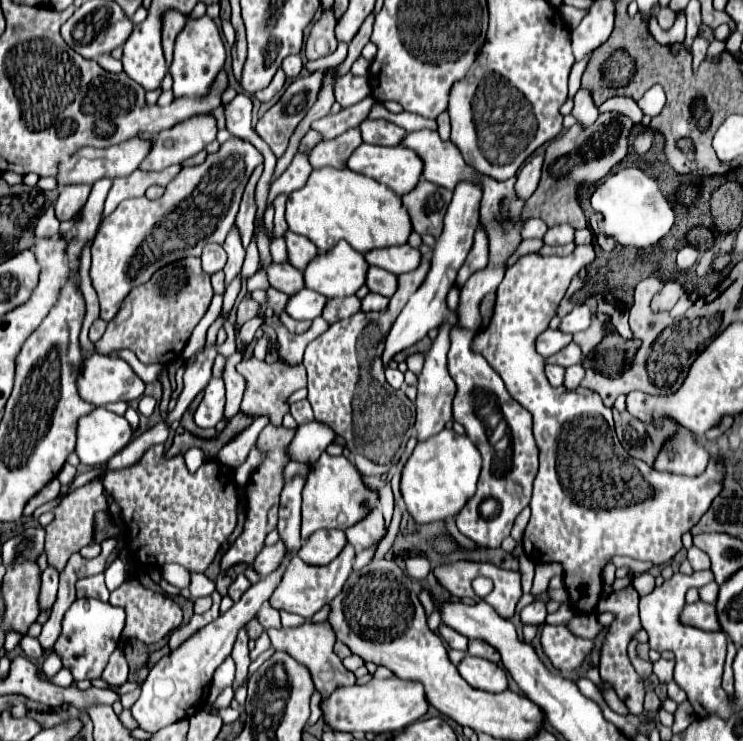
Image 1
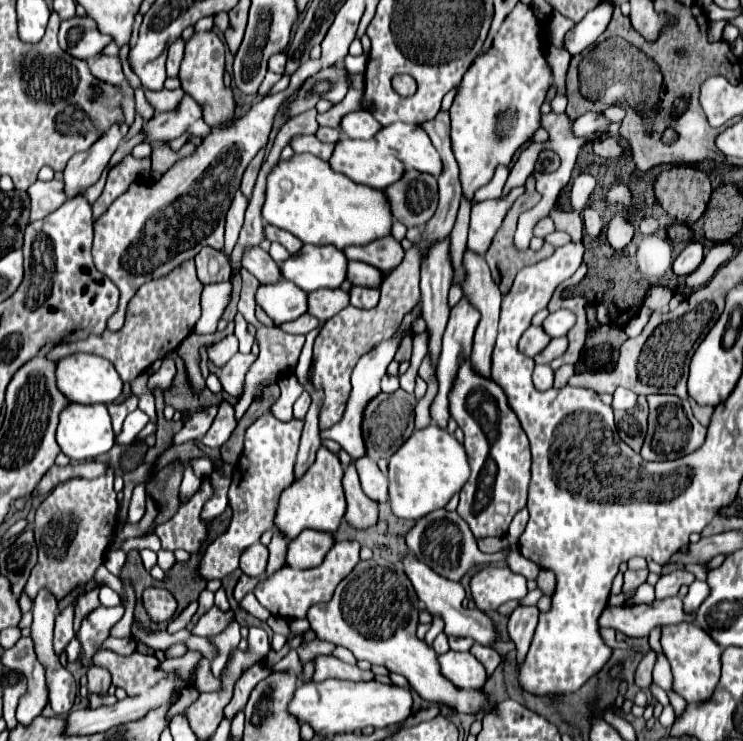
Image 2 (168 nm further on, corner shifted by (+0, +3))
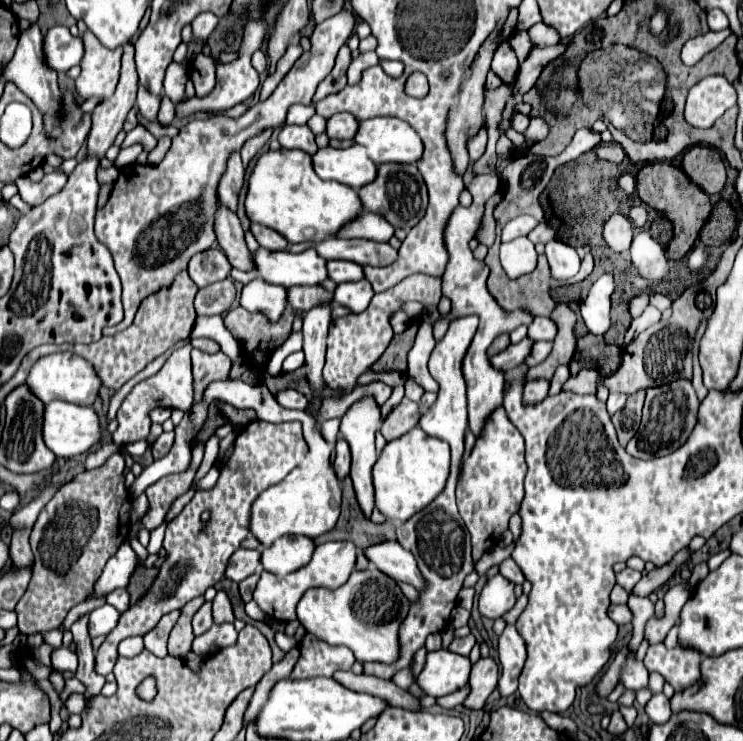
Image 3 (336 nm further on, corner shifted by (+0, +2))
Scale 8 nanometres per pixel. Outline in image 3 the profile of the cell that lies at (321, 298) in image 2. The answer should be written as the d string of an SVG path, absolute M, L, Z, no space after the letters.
M314 286L314 288L288 288L286 290L288 294L288 304L294 308L294 310L310 310L322 302L332 302L332 294L326 292L324 288L320 286Z

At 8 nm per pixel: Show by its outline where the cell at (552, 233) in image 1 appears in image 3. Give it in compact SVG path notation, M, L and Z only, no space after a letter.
M518 216L518 218L512 218L504 230L502 230L502 242L510 242L518 236L526 236L538 222L532 218L532 216Z

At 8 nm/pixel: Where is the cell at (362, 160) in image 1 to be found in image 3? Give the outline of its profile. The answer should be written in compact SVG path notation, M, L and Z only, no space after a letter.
M354 144L346 150L332 146L318 148L318 152L312 154L312 162L314 172L322 180L334 180L354 190L370 184L376 176L376 164L370 160L366 148L362 148L360 144Z

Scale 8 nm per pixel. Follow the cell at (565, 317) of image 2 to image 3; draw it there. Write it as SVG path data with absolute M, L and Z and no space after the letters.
M534 318L528 326L528 338L530 340L554 340L556 336L556 324L550 318Z

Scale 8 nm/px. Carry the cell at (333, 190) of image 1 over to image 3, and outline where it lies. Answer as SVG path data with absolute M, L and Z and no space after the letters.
M280 148L276 152L266 150L256 158L256 164L248 176L244 208L250 222L268 226L294 244L330 238L338 228L362 212L362 202L354 188L340 182L320 180L312 170L310 154Z

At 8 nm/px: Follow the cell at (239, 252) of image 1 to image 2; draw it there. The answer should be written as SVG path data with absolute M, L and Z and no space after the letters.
M238 191L232 205L230 205L230 211L226 215L226 245L224 245L224 253L230 255L236 241L238 241L238 235L240 235L240 229L242 229L242 223L244 223L244 211L246 211L246 197Z

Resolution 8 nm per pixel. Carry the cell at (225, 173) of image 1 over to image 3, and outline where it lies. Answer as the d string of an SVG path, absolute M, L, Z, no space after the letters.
M342 10L324 20L310 36L310 50L294 62L268 100L252 106L240 118L198 116L182 126L178 136L172 138L172 144L160 164L130 164L118 170L120 174L114 182L110 198L104 208L96 210L94 218L96 238L110 250L116 272L122 280L124 320L112 328L104 328L104 336L112 336L128 328L146 296L168 288L174 282L174 276L186 270L188 260L194 254L216 242L212 226L218 200L216 188L226 170L230 152L240 150L248 138L256 136L264 128L284 124L286 110L292 104L312 104L318 84L334 68L334 58L352 32L354 14L350 10Z

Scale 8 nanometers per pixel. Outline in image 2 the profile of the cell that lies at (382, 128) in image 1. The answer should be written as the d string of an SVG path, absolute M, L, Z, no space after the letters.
M354 111L342 119L340 129L344 131L344 135L348 133L348 137L352 139L374 139L374 135L382 129L382 125L372 117L372 113Z

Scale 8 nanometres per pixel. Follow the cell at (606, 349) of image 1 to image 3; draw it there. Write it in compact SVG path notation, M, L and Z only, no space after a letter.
M586 334L576 342L576 354L570 362L570 372L576 374L582 368L594 368L608 376L618 370L622 358L622 350L618 346L610 346L602 336Z

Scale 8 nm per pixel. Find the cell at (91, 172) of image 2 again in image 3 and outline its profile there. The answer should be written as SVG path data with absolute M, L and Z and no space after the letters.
M124 46L120 82L110 100L98 104L92 110L92 130L88 134L88 152L104 158L106 150L112 146L116 134L122 130L126 114L132 110L136 102L138 74L134 64L134 46Z

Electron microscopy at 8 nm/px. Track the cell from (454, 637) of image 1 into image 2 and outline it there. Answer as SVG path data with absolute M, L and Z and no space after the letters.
M448 637L448 641L452 651L468 651L474 643L474 639L468 639L468 637Z

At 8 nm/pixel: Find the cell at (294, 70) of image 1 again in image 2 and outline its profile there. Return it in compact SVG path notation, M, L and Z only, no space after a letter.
M276 53L276 55L272 55L270 61L268 61L268 69L274 71L274 73L284 75L284 69L286 69L286 55L284 55L284 53Z

